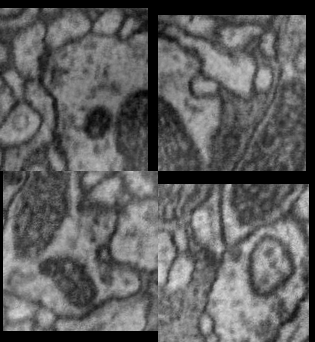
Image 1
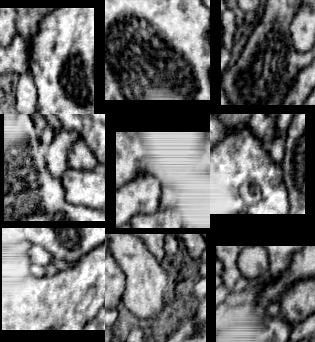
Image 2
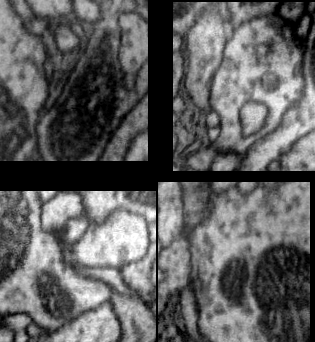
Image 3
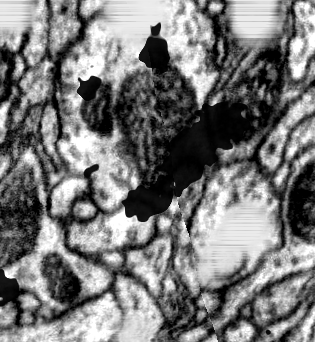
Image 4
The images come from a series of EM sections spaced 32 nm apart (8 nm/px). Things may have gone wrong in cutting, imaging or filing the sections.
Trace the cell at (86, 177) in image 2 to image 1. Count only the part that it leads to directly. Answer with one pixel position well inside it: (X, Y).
(148, 237)

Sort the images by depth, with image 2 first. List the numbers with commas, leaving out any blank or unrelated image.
2, 4, 3, 1

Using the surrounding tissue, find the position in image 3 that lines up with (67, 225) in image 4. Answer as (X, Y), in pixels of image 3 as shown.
(58, 242)

